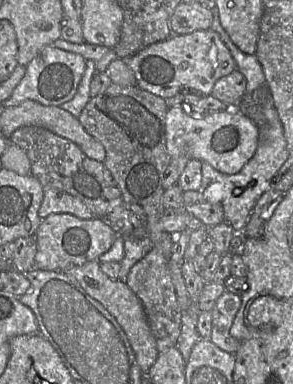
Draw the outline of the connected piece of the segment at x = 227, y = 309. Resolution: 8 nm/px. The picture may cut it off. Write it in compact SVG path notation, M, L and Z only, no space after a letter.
M224 291L211 310L212 331L209 340L232 355L237 352L239 342L230 334L230 329L240 304L239 294Z

